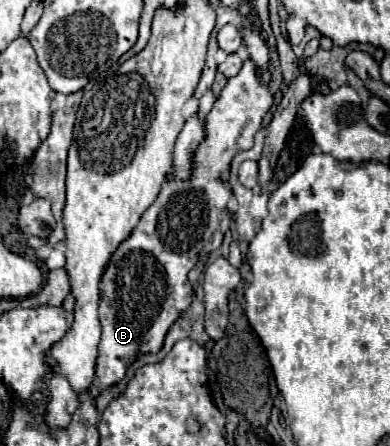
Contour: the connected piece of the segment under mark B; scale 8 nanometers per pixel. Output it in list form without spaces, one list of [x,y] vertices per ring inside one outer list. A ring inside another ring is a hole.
[[[246,60],[242,70],[236,76],[228,78],[226,86],[222,88],[220,98],[214,102],[214,108],[210,110],[210,114],[206,118],[206,138],[200,144],[198,152],[194,154],[194,176],[190,180],[168,180],[162,186],[156,202],[140,218],[132,236],[126,242],[122,242],[120,248],[114,252],[114,256],[104,272],[102,288],[100,288],[100,292],[102,292],[102,296],[100,296],[102,342],[100,342],[100,356],[98,356],[94,384],[90,388],[94,398],[98,398],[104,388],[118,382],[124,376],[130,362],[138,354],[158,352],[162,348],[162,340],[164,340],[170,324],[174,324],[174,320],[178,318],[178,312],[182,312],[182,308],[190,306],[192,286],[188,282],[188,272],[192,270],[192,266],[198,262],[198,258],[202,254],[210,254],[222,244],[224,232],[230,228],[226,204],[232,196],[232,190],[220,182],[220,176],[230,166],[230,160],[236,156],[236,152],[252,148],[254,134],[256,134],[256,130],[260,130],[262,118],[270,110],[272,102],[274,102],[272,94],[258,78],[254,62]]]

